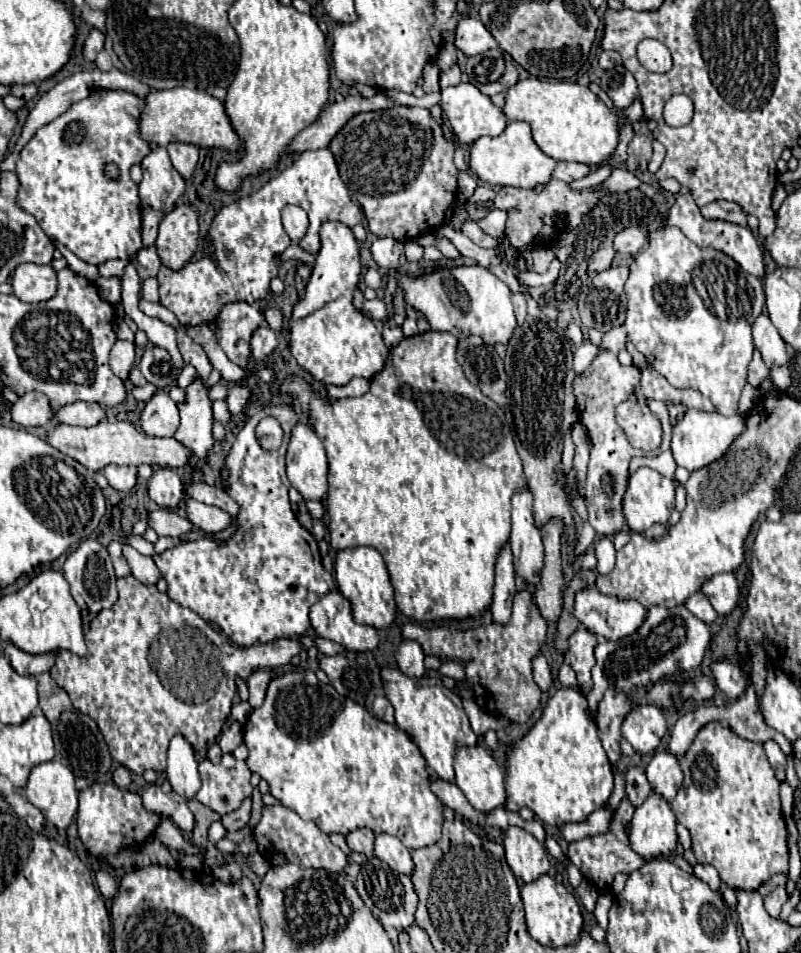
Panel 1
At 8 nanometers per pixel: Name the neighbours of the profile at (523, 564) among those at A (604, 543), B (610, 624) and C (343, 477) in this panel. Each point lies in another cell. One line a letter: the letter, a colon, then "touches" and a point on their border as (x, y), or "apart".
A: apart
B: apart
C: touches (510, 510)

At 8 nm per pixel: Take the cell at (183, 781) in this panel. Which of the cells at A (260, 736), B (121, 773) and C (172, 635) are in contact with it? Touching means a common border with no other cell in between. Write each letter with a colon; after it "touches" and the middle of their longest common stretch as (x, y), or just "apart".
A: apart
B: apart
C: touches (169, 743)

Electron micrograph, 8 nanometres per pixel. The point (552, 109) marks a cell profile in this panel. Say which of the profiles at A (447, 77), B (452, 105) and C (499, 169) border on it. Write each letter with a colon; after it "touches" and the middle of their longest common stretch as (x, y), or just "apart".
A: apart
B: touches (505, 115)
C: touches (533, 139)

